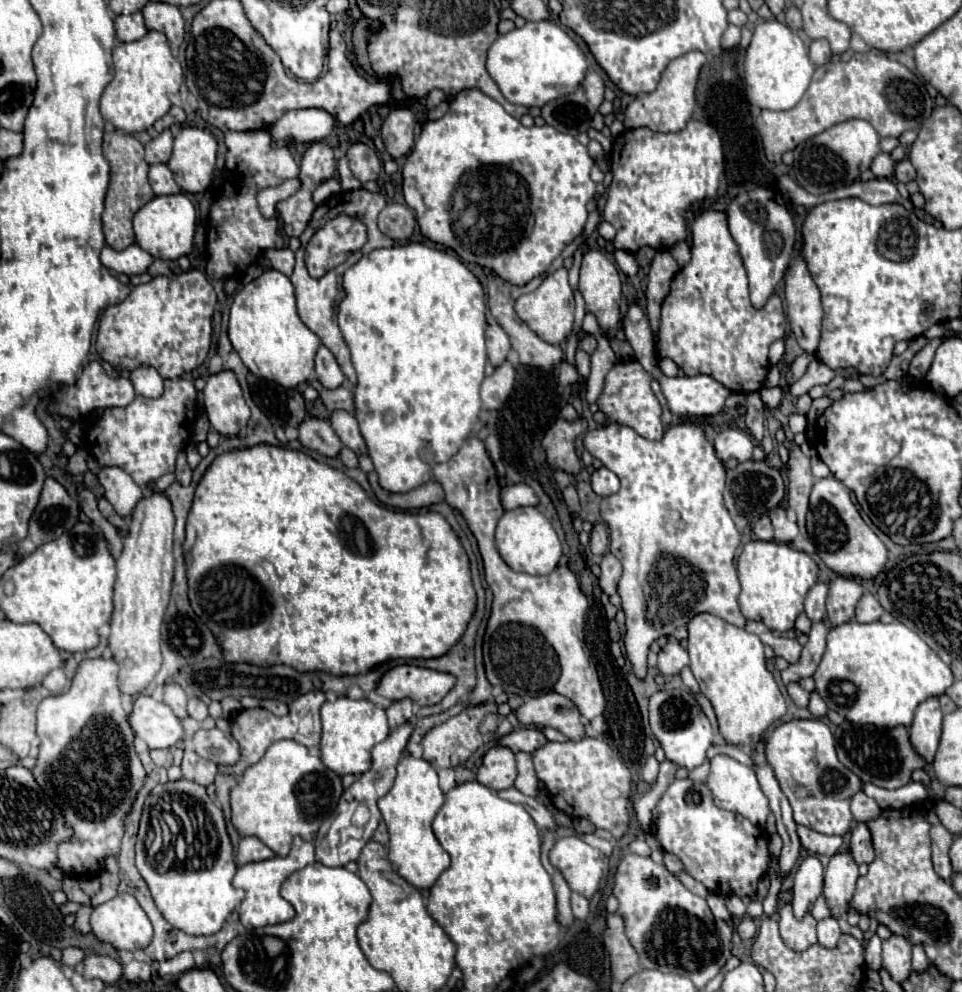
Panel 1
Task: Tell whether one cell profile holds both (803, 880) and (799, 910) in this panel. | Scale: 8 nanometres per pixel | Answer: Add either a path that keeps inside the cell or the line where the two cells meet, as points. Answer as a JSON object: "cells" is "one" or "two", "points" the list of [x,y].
{"cells":"one","points":[[798,896]]}

